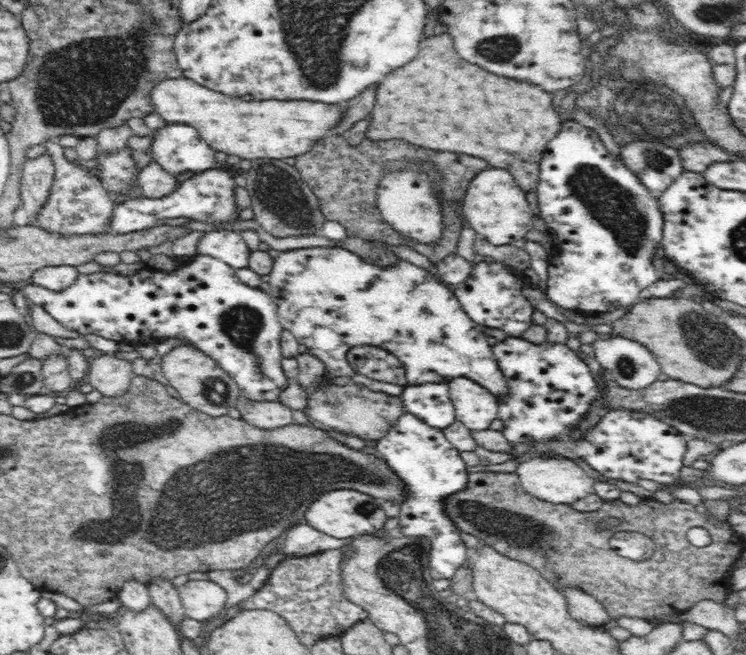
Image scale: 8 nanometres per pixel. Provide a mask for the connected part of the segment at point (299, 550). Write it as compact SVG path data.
M295 525L286 532L282 551L287 557L302 557L324 550L342 549L354 538L337 539L327 536L309 525Z

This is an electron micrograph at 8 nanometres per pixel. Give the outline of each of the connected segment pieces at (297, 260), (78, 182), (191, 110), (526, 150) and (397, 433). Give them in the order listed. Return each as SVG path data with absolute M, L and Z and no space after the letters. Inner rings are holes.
M311 247L280 251L267 275L270 278L268 284L271 286L269 294L276 303L278 318L284 330L290 330L296 340L307 346L308 352L322 361L325 369L334 377L350 376L351 383L364 385L372 391L384 392L387 395L400 396L402 385L369 379L351 370L346 360L348 349L353 346L372 345L380 346L398 356L405 370L406 385L442 383L466 378L474 380L494 396L506 390L497 358L490 352L490 344L486 344L484 338L478 340L478 336L472 336L468 350L470 316L460 306L456 296L450 294L452 290L436 282L432 269L422 269L403 259L389 265L380 265L342 247ZM448 326L456 326L452 334L448 332ZM460 326L466 326L466 330L460 332Z
M57 141L45 144L56 163L55 175L51 184L50 194L42 208L35 214L37 226L50 234L58 236L100 236L113 234L112 216L114 216L113 197L104 187L101 180L87 170L68 162Z
M179 77L165 79L151 90L151 106L167 124L187 124L198 131L214 151L240 156L244 160L258 158L285 159L307 154L320 138L329 136L342 120L342 106L326 108L326 104L310 104L304 100L260 100L244 102L242 98L222 96L196 82Z
M448 33L434 35L434 44L422 44L422 52L414 56L410 64L404 64L402 68L390 72L378 84L372 124L365 137L373 141L400 138L430 150L478 156L494 168L506 168L512 176L516 176L518 184L522 184L526 192L536 190L539 182L538 162L542 158L542 152L562 126L562 120L552 106L552 96L548 92L542 92L542 88L534 88L534 84L522 84L522 80L506 80L462 60L456 54L452 42L452 36Z
M405 412L396 422L386 436L377 441L377 454L384 460L389 460L390 466L401 480L406 481L409 490L407 500L401 504L400 524L397 533L408 537L422 537L431 542L430 551L430 575L433 579L451 579L457 571L467 562L466 550L468 546L461 538L461 532L447 516L444 516L442 504L443 497L451 493L458 493L460 489L466 488L468 472L466 464L459 455L459 450L446 438L439 428L434 428L420 418Z

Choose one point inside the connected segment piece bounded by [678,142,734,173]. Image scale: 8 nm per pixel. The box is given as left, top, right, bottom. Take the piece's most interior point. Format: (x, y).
(696, 157)

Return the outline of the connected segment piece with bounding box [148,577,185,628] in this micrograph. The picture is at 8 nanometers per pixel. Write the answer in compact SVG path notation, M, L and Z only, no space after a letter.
M158 577L148 585L151 603L156 605L175 626L179 626L185 617L179 597L179 590L172 585L172 581Z

